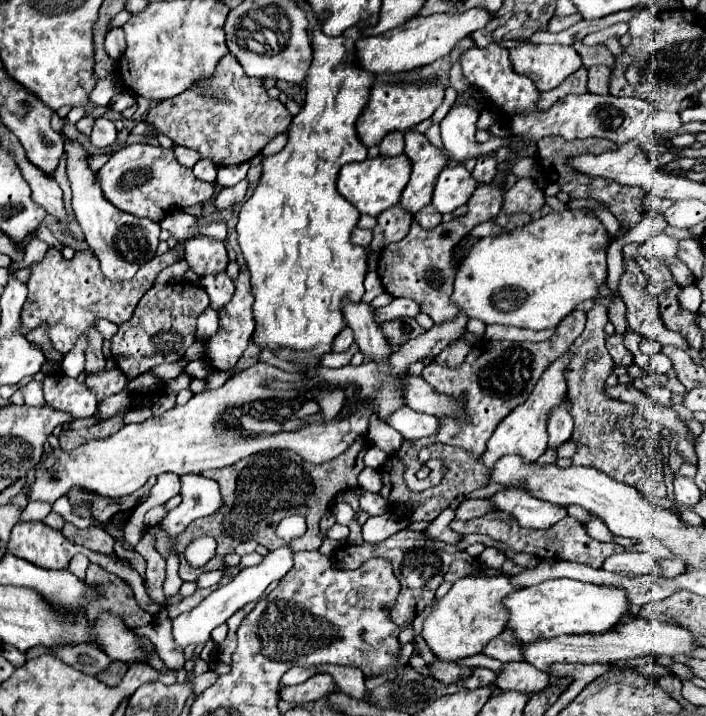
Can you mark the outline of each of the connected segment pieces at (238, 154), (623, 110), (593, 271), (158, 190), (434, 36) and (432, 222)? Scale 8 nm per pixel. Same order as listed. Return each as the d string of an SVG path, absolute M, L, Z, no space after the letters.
M223 56L219 68L209 80L197 82L183 94L157 102L147 112L147 122L157 128L157 134L165 134L173 144L193 148L201 158L211 160L215 166L229 166L249 162L291 124L289 110L267 96L259 78L249 78L243 66L231 56Z
M491 42L485 48L473 46L461 52L461 68L467 82L491 100L495 112L499 112L501 116L501 122L511 128L513 136L521 136L523 140L539 142L545 136L563 136L565 140L607 138L617 144L625 144L641 132L645 120L653 114L651 104L643 98L597 96L591 92L565 96L563 100L557 100L551 108L537 110L537 100L541 100L543 92L535 88L535 82L529 76L517 74L511 68L509 50L497 42Z
M591 208L553 212L511 232L479 238L457 266L451 300L463 314L485 324L507 324L529 330L555 328L583 300L599 298L599 288L607 282L607 244L607 228L595 218Z
M131 144L111 154L109 162L97 172L97 184L113 206L141 218L151 218L153 222L161 222L163 216L175 208L201 204L213 196L213 182L195 178L191 168L175 160L171 148L151 144Z
M471 8L461 14L431 14L431 16L415 16L407 20L405 24L387 30L385 34L379 36L369 36L357 40L357 64L361 68L381 74L381 72L403 72L403 70L413 70L425 64L431 64L443 56L447 56L453 46L469 36L475 30L485 28L491 20L495 18L493 12L487 12L487 8Z
M429 204L429 206L425 206L423 210L419 210L419 212L415 214L415 220L417 220L423 228L433 228L433 226L437 226L437 224L441 222L441 214L435 212L435 206L433 206L433 204Z

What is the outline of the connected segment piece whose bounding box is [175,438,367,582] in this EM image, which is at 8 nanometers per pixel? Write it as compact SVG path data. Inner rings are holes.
M365 438L355 440L355 444L343 452L343 456L335 456L335 460L329 460L327 464L311 464L301 460L295 452L287 450L271 450L261 452L251 458L243 458L233 466L221 468L221 470L207 470L203 472L207 478L215 480L221 486L221 496L227 500L223 508L215 516L199 518L195 520L187 532L181 534L181 538L175 542L179 554L181 554L181 576L183 580L195 580L201 572L223 568L223 556L235 552L235 548L245 540L257 540L267 550L281 548L283 542L275 540L275 526L277 522L291 514L303 514L307 516L307 532L303 538L291 542L291 550L317 550L321 546L319 538L319 520L329 512L333 496L339 492L357 486L357 474L365 468L363 456L367 452ZM201 536L211 536L217 542L217 554L209 560L209 564L201 568L193 568L185 558L185 548Z

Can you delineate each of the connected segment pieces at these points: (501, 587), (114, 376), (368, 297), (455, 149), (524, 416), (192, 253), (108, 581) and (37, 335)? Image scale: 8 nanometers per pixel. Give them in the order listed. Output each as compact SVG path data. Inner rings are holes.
M499 574L499 576L469 576L469 578L461 578L457 580L451 590L445 594L443 600L439 600L433 608L433 612L429 614L429 618L423 624L423 638L429 644L429 648L433 650L433 654L441 660L457 660L463 656L473 656L479 654L483 650L483 646L501 634L503 626L507 624L507 608L503 608L503 600L515 592L517 588L511 584L511 576L509 574Z
M111 368L111 370L103 370L95 376L87 376L85 384L89 388L93 388L97 402L101 404L109 396L119 394L129 384L129 380L127 380L127 376L123 376L123 372L119 372L119 368Z
M376 271L367 273L364 280L365 293L362 297L363 302L371 303L377 296L382 294L385 289Z
M461 104L453 106L449 114L441 120L441 140L455 162L465 162L467 158L477 158L495 152L497 148L510 146L511 140L508 137L493 137L485 144L477 142L475 140L477 118L479 118L477 110L473 110L467 104Z
M567 350L559 360L555 360L543 372L543 376L539 378L531 396L519 408L515 408L515 412L511 412L511 416L507 416L507 420L503 420L499 424L499 428L493 432L491 440L487 442L487 450L483 454L483 464L487 468L491 468L505 454L519 454L527 462L533 462L541 454L545 454L545 450L547 450L547 414L551 414L551 408L557 408L563 402L563 398L567 396L565 372L569 370L569 362L571 362L571 352Z
M206 236L194 237L187 241L184 259L187 260L191 272L195 272L197 276L225 272L229 264L223 242Z
M89 564L85 580L89 584L103 586L103 598L87 608L87 618L93 620L95 614L111 612L111 614L119 614L119 618L123 618L127 626L131 626L131 624L137 624L137 626L151 624L153 616L137 604L129 584L117 582L115 574L107 572L105 568L101 568L97 564Z
M42 324L40 327L30 331L26 335L27 340L35 343L41 347L46 355L46 357L51 358L55 361L61 361L64 355L54 348L51 348L51 342L47 335L47 324Z

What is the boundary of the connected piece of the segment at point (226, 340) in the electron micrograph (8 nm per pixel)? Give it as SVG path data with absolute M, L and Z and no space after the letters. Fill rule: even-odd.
M241 266L241 274L235 280L235 294L233 300L221 308L219 312L219 320L221 320L221 330L207 340L207 360L211 362L211 366L215 370L231 370L237 360L243 356L243 350L247 348L247 342L253 334L255 328L255 320L253 320L253 312L251 312L251 304L253 304L253 296L251 296L251 284L249 284L249 272L245 266Z

